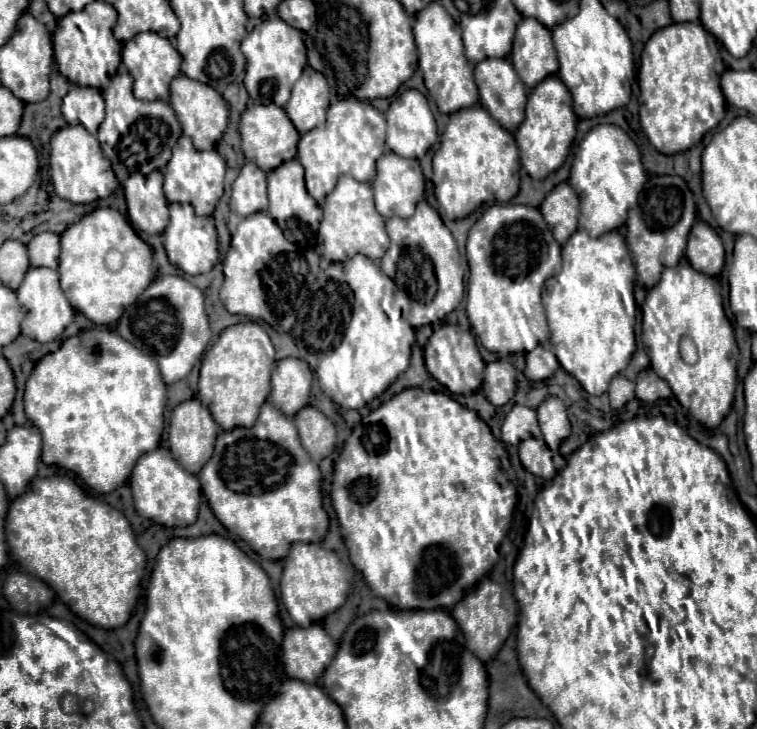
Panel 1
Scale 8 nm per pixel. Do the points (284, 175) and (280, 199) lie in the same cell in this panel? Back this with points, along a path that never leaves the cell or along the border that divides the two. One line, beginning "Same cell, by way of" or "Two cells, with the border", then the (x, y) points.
Same cell, by way of (278, 198)

